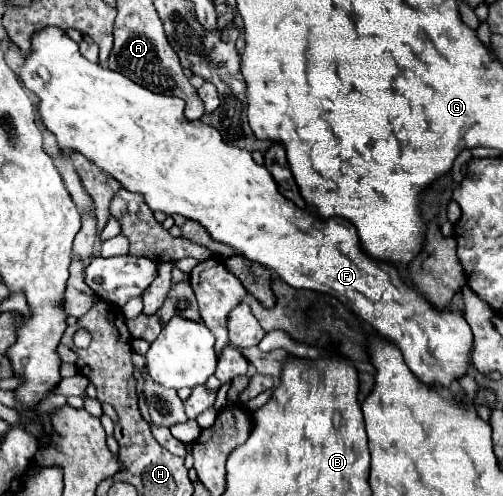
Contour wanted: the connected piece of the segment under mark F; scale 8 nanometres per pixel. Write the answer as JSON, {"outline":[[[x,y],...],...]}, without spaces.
{"outline":[[[46,26],[36,30],[30,42],[32,50],[26,54],[18,76],[24,88],[38,98],[40,120],[46,130],[56,136],[62,154],[80,152],[108,178],[120,182],[122,188],[142,194],[154,212],[160,210],[168,216],[180,214],[200,222],[216,242],[228,244],[248,260],[274,270],[288,282],[288,286],[316,290],[338,298],[342,304],[350,306],[354,314],[370,322],[380,336],[396,342],[408,368],[420,382],[450,388],[452,380],[466,374],[474,336],[464,316],[450,310],[438,312],[402,280],[394,266],[366,256],[360,248],[356,228],[348,220],[328,218],[322,222],[312,212],[304,214],[278,192],[274,178],[264,166],[258,166],[252,160],[250,152],[226,144],[218,130],[202,120],[186,120],[182,98],[154,94],[110,68],[88,62],[78,52],[78,44],[72,42],[64,30]]]}

